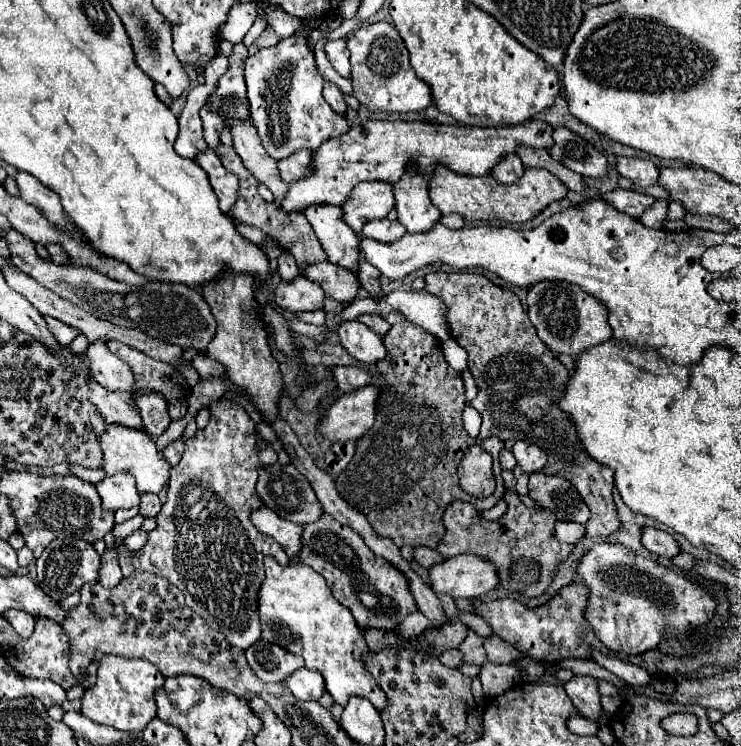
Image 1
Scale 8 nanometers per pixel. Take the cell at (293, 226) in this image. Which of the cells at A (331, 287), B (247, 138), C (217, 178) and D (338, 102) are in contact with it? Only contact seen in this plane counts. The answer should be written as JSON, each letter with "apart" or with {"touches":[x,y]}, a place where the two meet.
{"A":{"touches":[311,264]},"B":{"touches":[244,165]},"C":{"touches":[232,174]},"D":"apart"}

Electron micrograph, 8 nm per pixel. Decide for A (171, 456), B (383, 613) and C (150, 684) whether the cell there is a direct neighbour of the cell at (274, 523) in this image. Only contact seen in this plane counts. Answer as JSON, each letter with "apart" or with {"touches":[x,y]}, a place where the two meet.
{"A":"apart","B":{"touches":[300,543]},"C":"apart"}

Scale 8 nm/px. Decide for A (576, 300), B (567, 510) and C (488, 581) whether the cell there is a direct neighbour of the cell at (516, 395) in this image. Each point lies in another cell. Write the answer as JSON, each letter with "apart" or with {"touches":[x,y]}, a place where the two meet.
{"A":{"touches":[539,337]},"B":{"touches":[575,489]},"C":"apart"}

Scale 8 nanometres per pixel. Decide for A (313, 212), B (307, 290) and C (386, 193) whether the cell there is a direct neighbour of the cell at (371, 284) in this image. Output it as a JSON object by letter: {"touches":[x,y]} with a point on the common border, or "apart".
{"A":{"touches":[358,261]},"B":"apart","C":"apart"}

